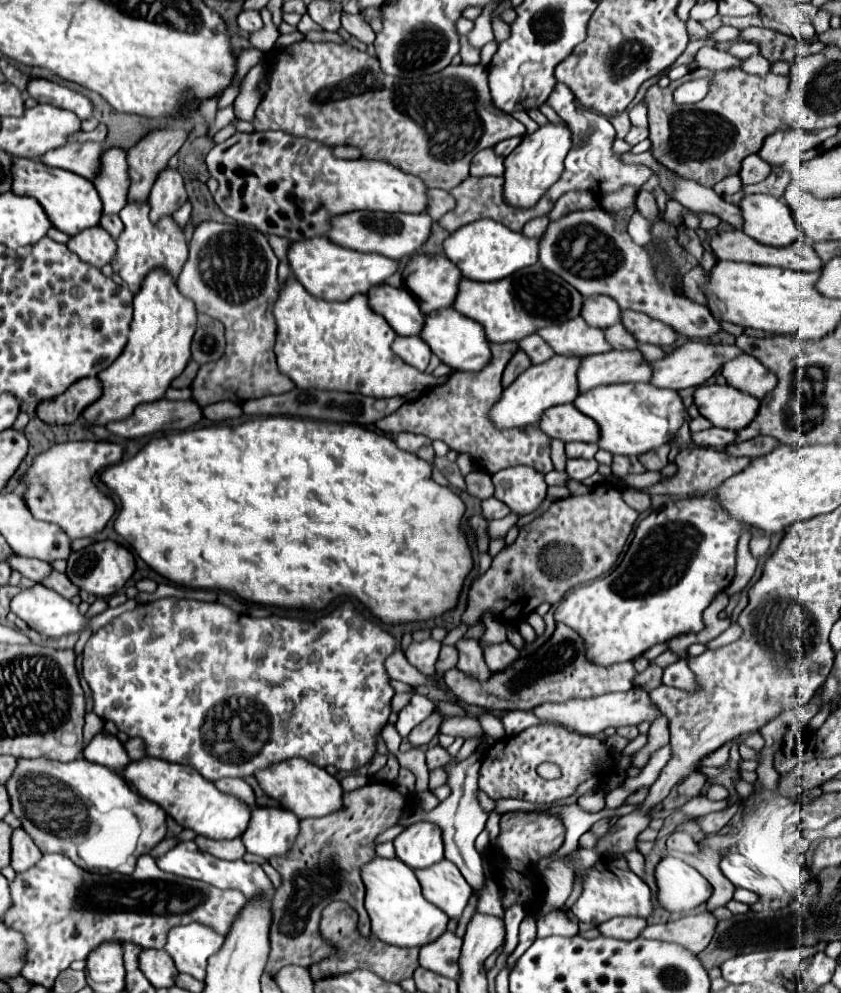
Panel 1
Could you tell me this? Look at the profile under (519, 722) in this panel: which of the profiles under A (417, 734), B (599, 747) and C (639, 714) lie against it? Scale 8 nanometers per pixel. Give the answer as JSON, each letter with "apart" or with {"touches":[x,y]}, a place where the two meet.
{"A":"apart","B":{"touches":[524,729]},"C":{"touches":[536,715]}}

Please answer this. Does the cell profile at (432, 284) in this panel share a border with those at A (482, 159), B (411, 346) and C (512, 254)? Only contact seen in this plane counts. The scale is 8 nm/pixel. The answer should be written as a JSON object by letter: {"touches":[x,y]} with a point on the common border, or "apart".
{"A":"apart","B":"apart","C":{"touches":[454,264]}}

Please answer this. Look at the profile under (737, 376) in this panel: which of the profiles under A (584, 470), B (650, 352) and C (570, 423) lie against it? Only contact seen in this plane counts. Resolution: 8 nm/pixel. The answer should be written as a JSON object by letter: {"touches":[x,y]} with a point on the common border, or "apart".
{"A":"apart","B":"apart","C":"apart"}

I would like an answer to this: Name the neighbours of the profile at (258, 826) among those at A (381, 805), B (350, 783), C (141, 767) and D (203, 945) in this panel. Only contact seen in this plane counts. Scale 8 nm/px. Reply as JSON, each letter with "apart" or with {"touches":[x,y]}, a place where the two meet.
{"A":{"touches":[291,844]},"B":"apart","C":{"touches":[247,822]},"D":"apart"}

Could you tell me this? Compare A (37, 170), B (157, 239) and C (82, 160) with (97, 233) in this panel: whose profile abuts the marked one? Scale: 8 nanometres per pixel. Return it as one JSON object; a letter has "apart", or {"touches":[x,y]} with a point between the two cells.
{"A":{"touches":[84,229]},"B":{"touches":[115,252]},"C":"apart"}

